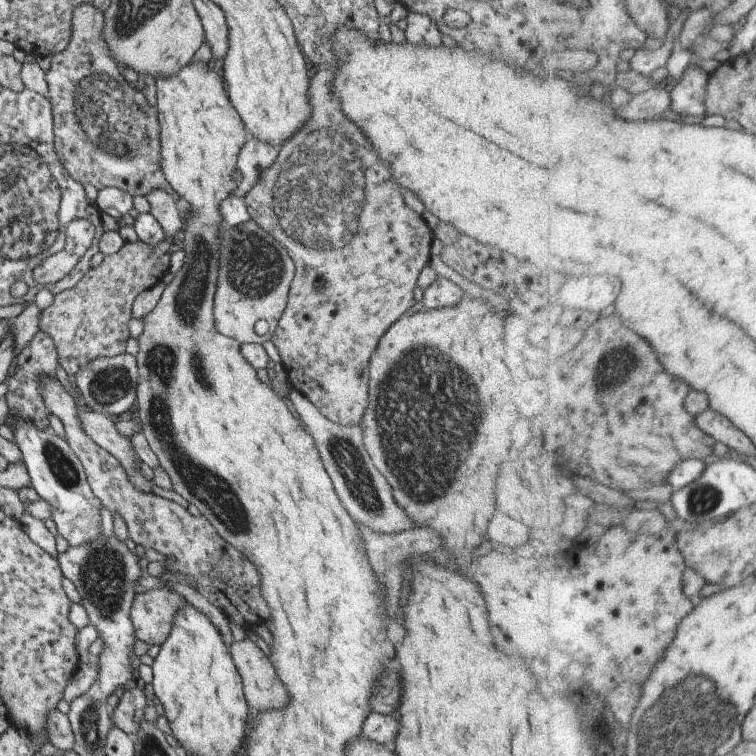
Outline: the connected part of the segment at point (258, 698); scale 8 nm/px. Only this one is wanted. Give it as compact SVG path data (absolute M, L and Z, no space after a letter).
M244 638L228 648L234 667L240 676L242 693L247 706L253 710L277 710L287 704L285 686L281 686L273 666L265 654Z

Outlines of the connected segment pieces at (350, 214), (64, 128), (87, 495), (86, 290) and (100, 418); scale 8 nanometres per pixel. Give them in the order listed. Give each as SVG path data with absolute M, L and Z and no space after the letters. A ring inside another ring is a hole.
M321 67L308 82L310 115L305 124L278 149L273 164L260 172L260 179L244 198L251 221L274 236L292 258L296 273L289 283L283 314L277 321L271 342L281 357L287 384L299 391L325 417L341 426L359 426L368 403L368 362L383 333L415 301L413 288L421 269L435 250L433 236L422 217L409 209L401 197L400 186L391 178L371 143L362 131L345 118L340 106L328 92L331 67ZM337 260L349 268L347 290L341 300L357 302L339 304ZM359 294L369 294L369 304L359 304Z
M81 3L72 10L72 17L70 20L71 25L71 38L65 50L57 52L51 55L51 62L49 72L45 73L47 83L47 98L50 100L52 106L52 121L53 121L53 134L54 134L54 151L61 161L63 168L69 173L73 182L91 184L97 191L104 187L117 187L125 192L133 195L146 195L151 189L161 189L168 192L176 202L179 198L174 193L174 190L169 186L169 183L165 180L164 174L160 167L160 128L158 125L158 119L156 118L156 110L151 107L147 100L143 97L143 94L137 88L132 88L119 71L117 63L111 58L107 45L102 39L101 27L104 23L104 13L99 10L95 5L89 3Z
M19 417L7 424L14 443L21 451L22 462L29 474L31 488L50 506L50 518L70 547L87 545L100 536L101 516L99 508L102 502L88 487L84 468L73 454L65 439L57 437L49 428L38 429L30 420Z
M163 238L157 244L150 245L137 239L135 242L123 242L117 252L104 255L101 264L91 267L76 282L73 288L54 294L53 302L44 310L40 310L38 327L51 337L57 349L57 362L66 374L74 375L91 359L97 357L114 357L125 353L125 341L129 338L127 321L132 318L130 310L135 296L142 290L151 288L169 266L169 255L172 253L171 238Z
M90 410L76 412L81 430L97 445L116 458L126 472L128 482L140 493L151 493L151 483L138 471L138 458L129 438L119 435L113 427L114 419Z

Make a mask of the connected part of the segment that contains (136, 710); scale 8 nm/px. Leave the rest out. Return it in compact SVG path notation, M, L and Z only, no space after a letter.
M134 681L126 687L126 690L118 698L116 706L111 708L110 719L113 726L127 734L136 734L143 718L145 698L141 685Z

